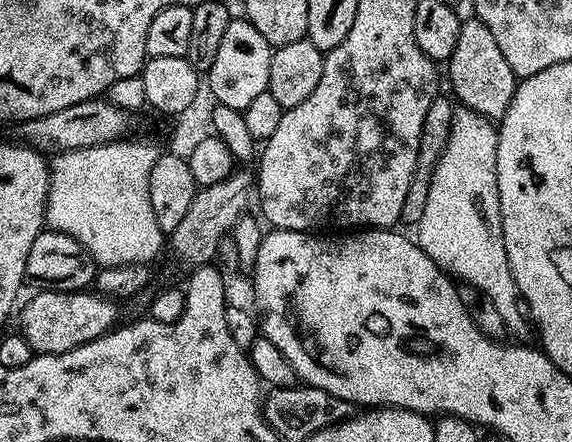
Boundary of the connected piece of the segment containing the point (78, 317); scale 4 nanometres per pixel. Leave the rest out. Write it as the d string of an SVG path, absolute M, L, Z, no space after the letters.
M47 289L37 290L37 295L25 305L21 306L20 327L18 334L32 347L37 355L53 355L54 353L66 353L78 345L86 345L98 337L108 334L117 326L115 298L101 295L92 289L82 291L50 291Z

